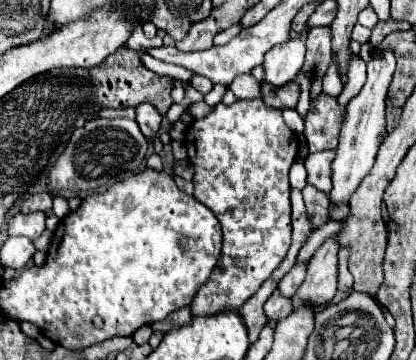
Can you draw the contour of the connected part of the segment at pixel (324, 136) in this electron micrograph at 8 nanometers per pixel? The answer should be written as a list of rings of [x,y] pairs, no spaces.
[[[320,94],[316,102],[312,102],[310,114],[306,118],[306,140],[310,152],[320,150],[336,150],[338,132],[344,118],[344,108],[338,106],[336,98]]]

